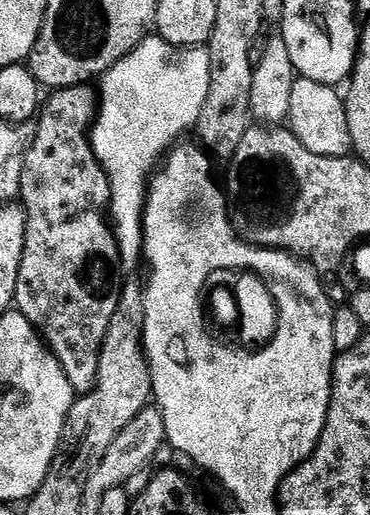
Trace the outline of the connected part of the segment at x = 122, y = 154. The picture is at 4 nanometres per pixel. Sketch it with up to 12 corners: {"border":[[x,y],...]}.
{"border":[[147,36],[101,78],[90,146],[119,230],[197,126],[209,48]]}

